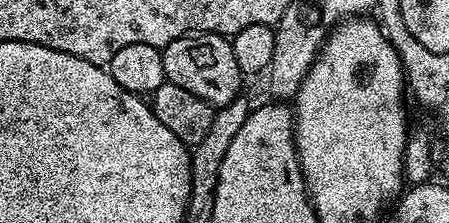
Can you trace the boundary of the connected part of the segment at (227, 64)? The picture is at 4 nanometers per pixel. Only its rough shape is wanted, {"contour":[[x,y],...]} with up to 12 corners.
{"contour":[[224,35],[162,47],[167,81],[216,108],[245,76]]}

